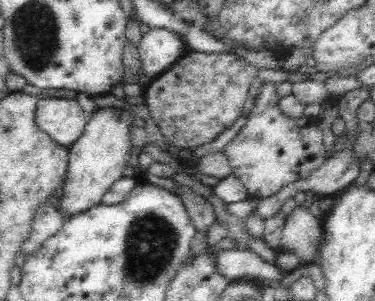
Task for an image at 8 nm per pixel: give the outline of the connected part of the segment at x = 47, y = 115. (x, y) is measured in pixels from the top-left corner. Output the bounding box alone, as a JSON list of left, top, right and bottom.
[35,97,89,147]

